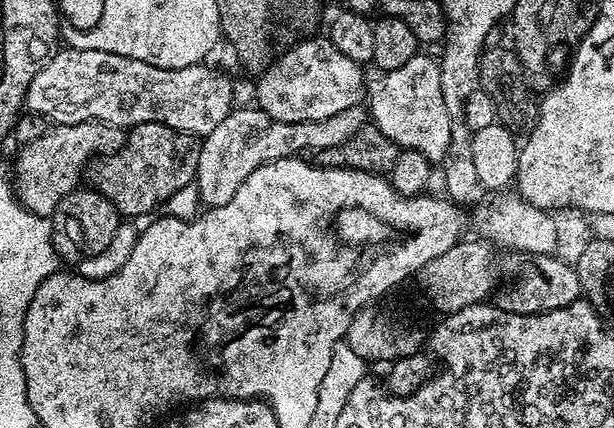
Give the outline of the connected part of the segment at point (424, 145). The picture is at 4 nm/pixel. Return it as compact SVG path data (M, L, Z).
M418 54L406 62L406 66L398 66L398 70L383 73L380 85L376 88L376 93L372 96L372 112L370 108L370 120L375 124L386 138L390 138L401 149L416 150L419 154L424 154L431 162L443 161L450 146L450 130L453 121L450 114L446 114L446 101L442 98L442 74L439 63L435 59Z

